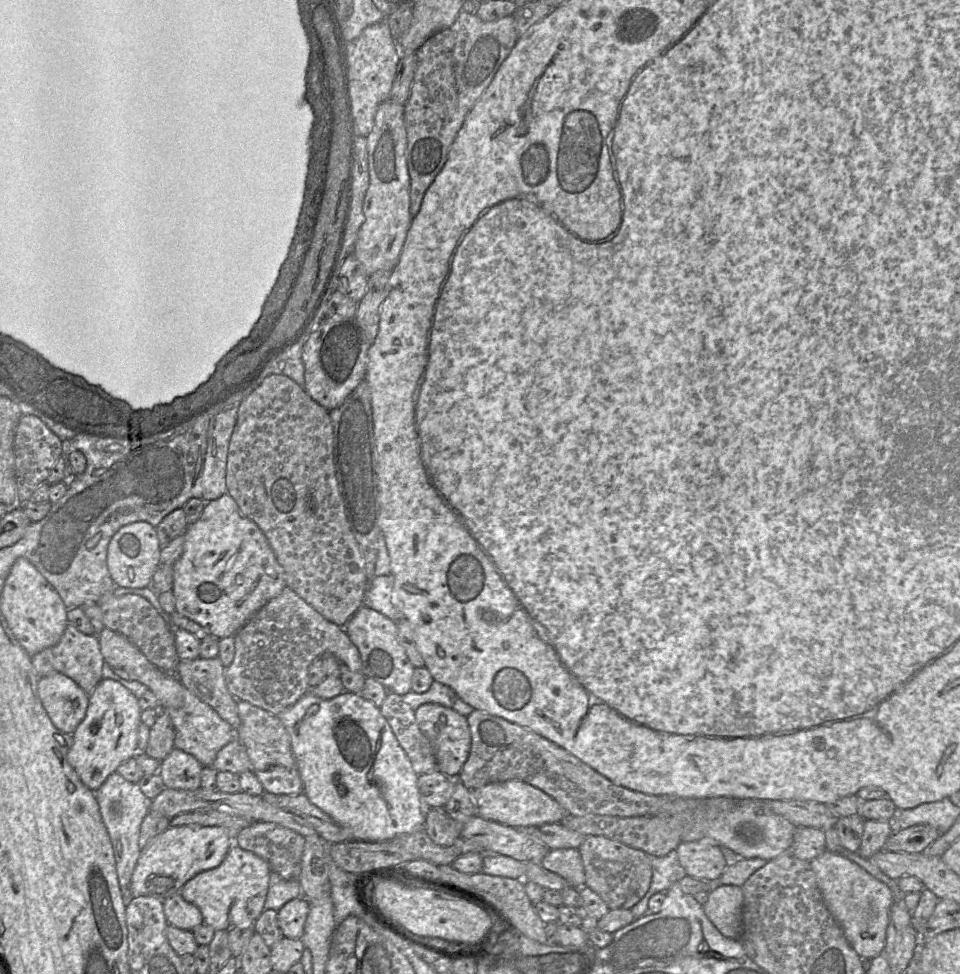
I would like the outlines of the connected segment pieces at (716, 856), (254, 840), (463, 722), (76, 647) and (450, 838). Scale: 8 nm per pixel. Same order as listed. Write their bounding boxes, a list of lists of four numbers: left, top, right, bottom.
[[675,838,727,882],[234,822,305,880],[415,703,471,779],[31,623,104,696],[424,808,460,846]]

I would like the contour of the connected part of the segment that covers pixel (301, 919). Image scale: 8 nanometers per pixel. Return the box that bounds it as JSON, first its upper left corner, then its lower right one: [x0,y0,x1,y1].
[277,897,309,939]

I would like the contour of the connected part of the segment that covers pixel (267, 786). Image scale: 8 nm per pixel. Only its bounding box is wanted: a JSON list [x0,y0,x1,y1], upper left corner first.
[235,700,303,795]

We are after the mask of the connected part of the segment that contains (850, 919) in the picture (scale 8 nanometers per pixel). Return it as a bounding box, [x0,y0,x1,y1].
[809,850,894,958]

